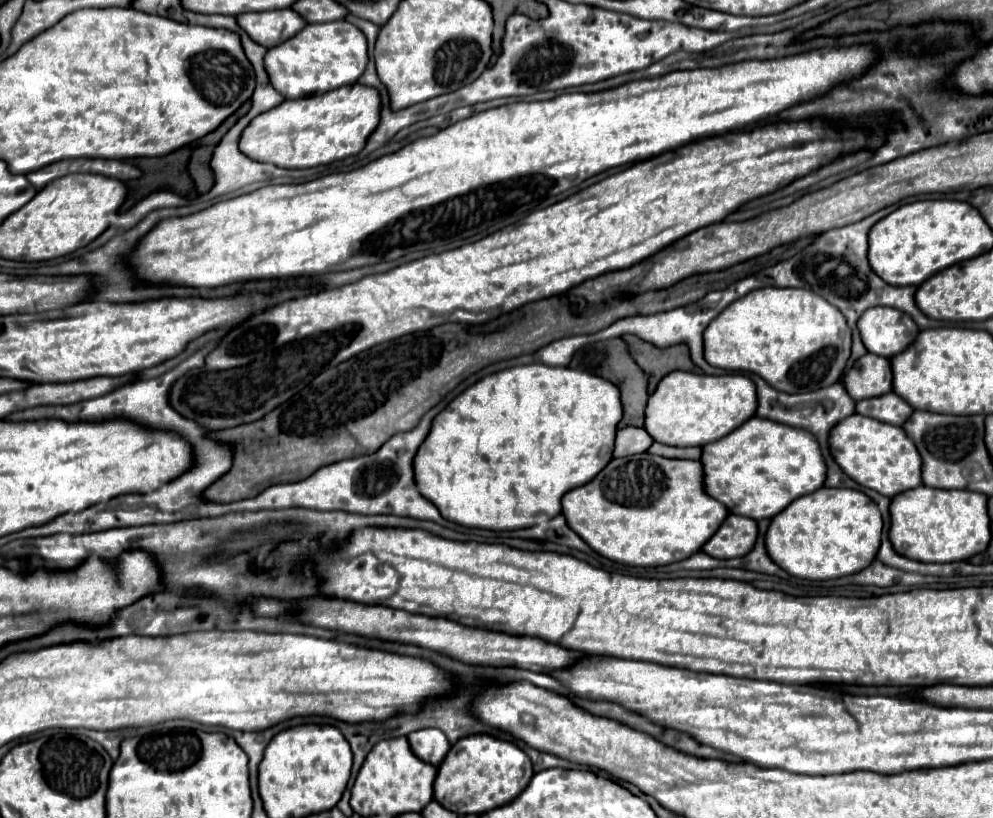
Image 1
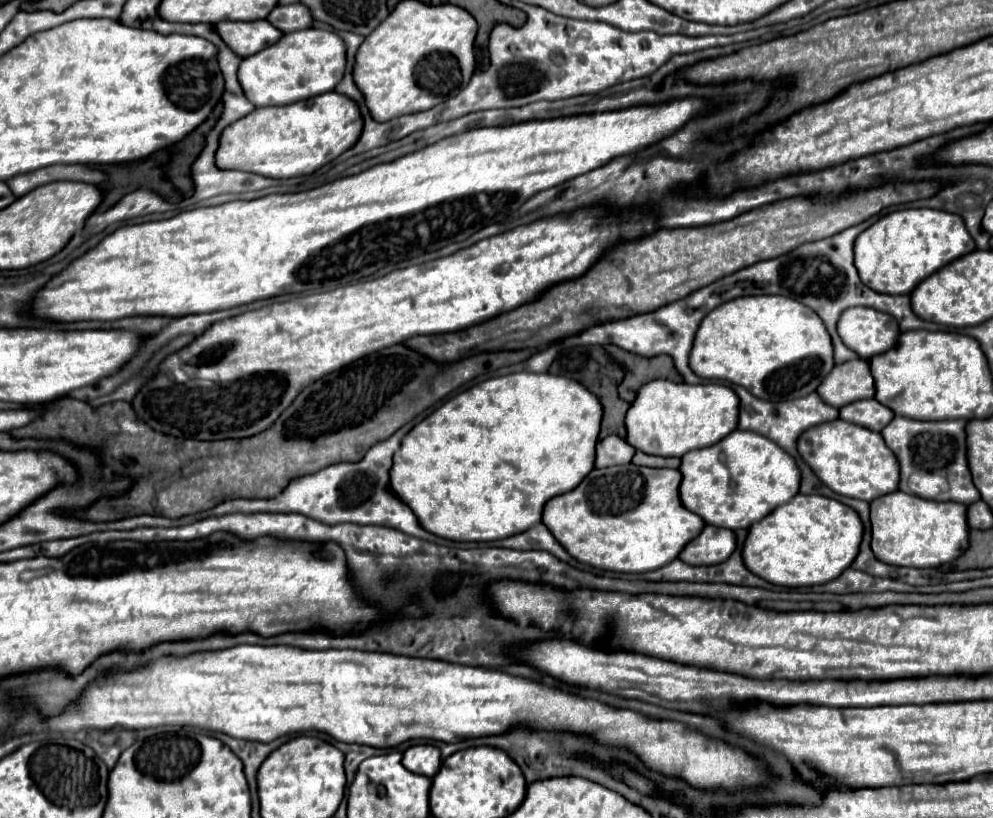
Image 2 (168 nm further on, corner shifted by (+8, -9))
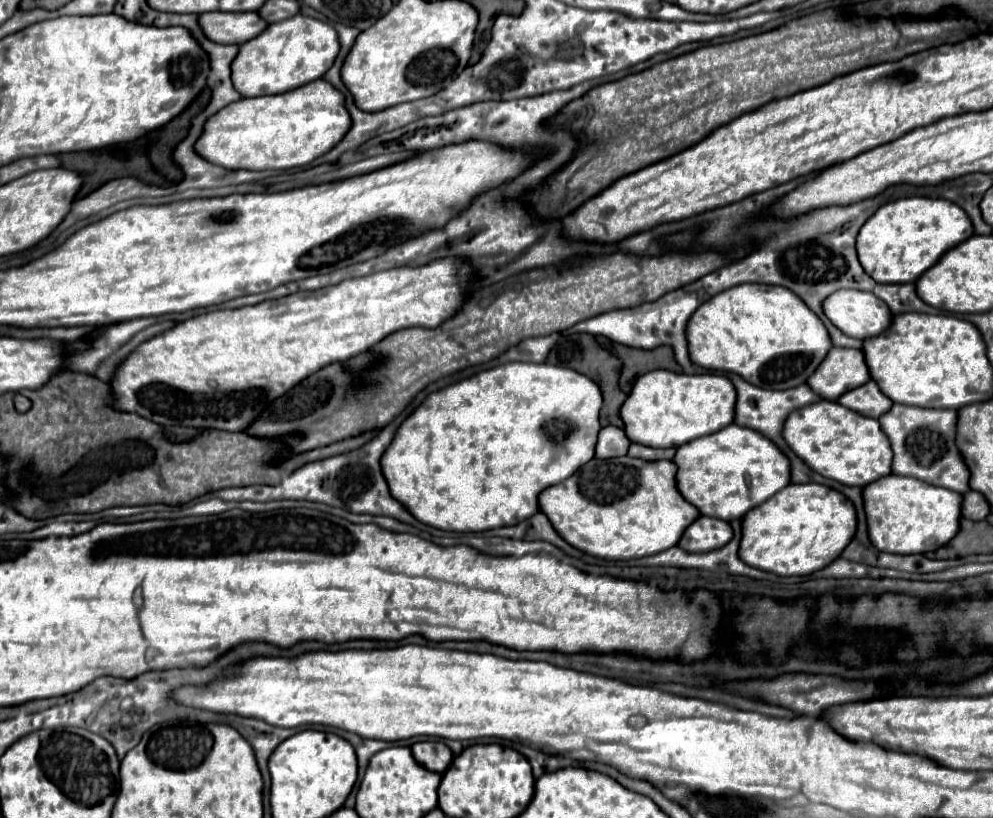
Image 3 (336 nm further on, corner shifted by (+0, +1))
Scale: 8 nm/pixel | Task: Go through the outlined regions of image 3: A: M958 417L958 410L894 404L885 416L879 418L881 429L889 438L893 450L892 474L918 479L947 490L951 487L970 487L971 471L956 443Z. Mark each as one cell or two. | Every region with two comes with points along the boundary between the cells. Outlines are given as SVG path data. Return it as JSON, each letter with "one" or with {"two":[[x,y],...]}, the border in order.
{"A":"one"}

